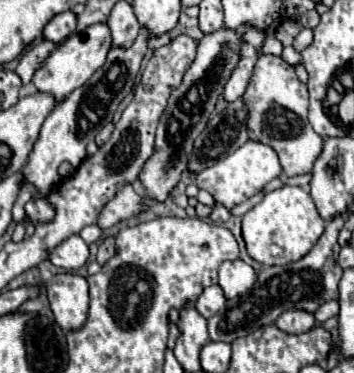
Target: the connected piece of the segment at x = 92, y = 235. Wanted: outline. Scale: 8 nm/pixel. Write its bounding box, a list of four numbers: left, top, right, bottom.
[80,225,102,245]

